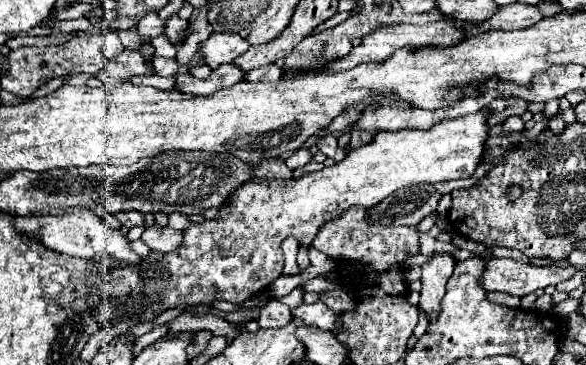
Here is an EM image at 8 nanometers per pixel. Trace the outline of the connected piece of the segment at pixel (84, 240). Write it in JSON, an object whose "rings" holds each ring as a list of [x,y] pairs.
{"rings":[[[71,209],[69,213],[55,217],[55,215],[25,215],[17,219],[17,229],[25,231],[27,235],[35,237],[39,235],[39,241],[45,243],[45,247],[67,253],[67,255],[75,255],[75,257],[85,257],[85,259],[101,259],[103,253],[107,253],[109,257],[115,259],[115,263],[127,263],[127,265],[137,265],[141,263],[141,255],[137,255],[131,247],[129,247],[129,239],[125,235],[121,235],[115,229],[109,229],[107,225],[103,225],[103,221],[93,213],[93,211],[79,211],[79,209]]]}

